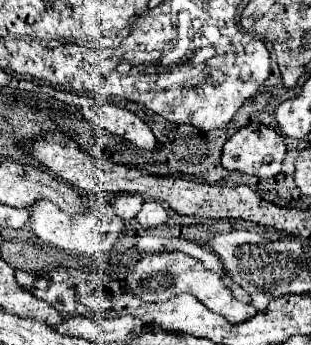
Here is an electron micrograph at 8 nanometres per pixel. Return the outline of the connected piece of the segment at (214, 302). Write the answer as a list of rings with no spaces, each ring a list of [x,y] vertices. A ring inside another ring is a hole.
[[[161,252],[161,254],[145,254],[135,268],[129,272],[129,276],[125,278],[125,286],[139,298],[143,298],[145,302],[161,302],[161,300],[169,300],[171,296],[189,292],[193,294],[199,302],[203,302],[209,310],[223,314],[229,322],[243,322],[249,320],[251,316],[257,314],[255,306],[239,302],[231,290],[225,286],[223,278],[219,274],[215,274],[213,270],[207,270],[199,260],[183,254],[183,252]]]

